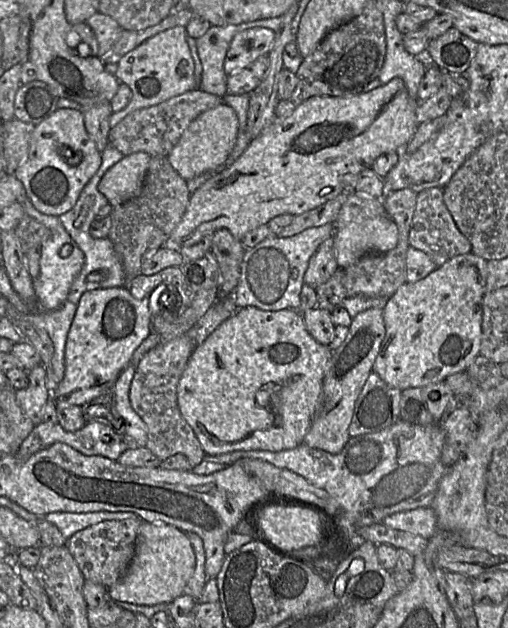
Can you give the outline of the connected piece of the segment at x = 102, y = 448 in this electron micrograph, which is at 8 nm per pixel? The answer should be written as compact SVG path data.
M129 364L119 374L113 386L112 402L114 410L123 420L119 430L99 422L87 422L83 428L76 432L68 432L61 425L41 422L35 426L35 434L38 436L42 448L54 443L64 443L85 456L103 456L117 461L119 456L130 449L143 448L147 443L147 426L142 418L134 411L129 400L131 381L135 373L135 366Z

